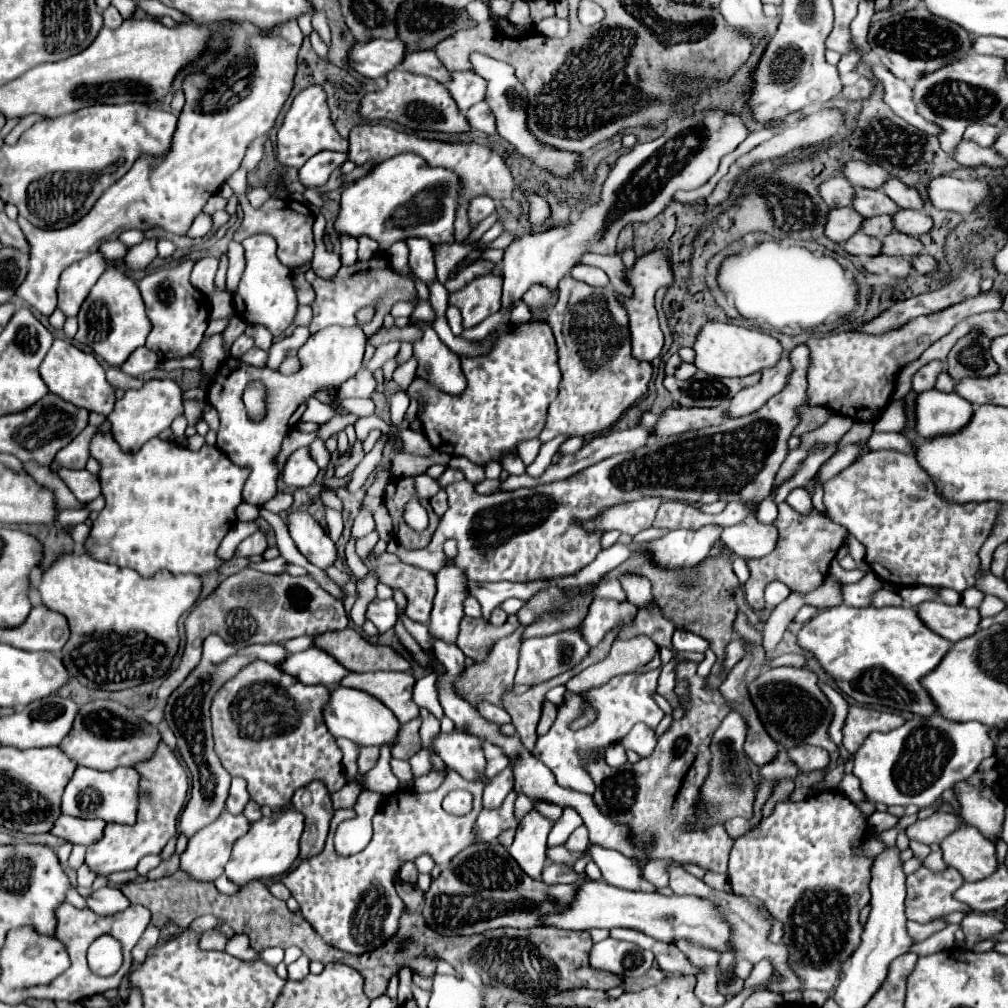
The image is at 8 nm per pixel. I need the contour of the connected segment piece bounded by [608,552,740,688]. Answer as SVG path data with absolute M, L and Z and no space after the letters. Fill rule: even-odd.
M640 552L640 554L634 554L630 560L626 560L622 566L614 568L608 574L608 578L618 578L620 574L638 574L638 576L648 578L652 582L654 602L662 610L662 616L668 618L676 626L676 630L688 630L688 632L700 634L702 638L710 642L710 648L720 660L712 666L708 682L710 686L718 688L726 678L726 674L722 674L722 658L724 658L724 648L732 640L732 634L734 634L732 622L738 610L734 592L740 586L736 574L732 572L732 562L728 560L728 554L720 558L708 556L698 566L686 568L686 570L662 570L662 568L656 568L650 562L650 558ZM690 580L692 580L692 586L690 586Z

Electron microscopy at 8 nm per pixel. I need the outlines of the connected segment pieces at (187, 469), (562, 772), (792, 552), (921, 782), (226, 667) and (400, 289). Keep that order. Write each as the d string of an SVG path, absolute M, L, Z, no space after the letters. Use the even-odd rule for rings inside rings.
M100 430L90 444L90 454L102 464L100 484L106 496L106 506L94 520L86 538L84 550L88 556L96 556L96 560L112 562L116 566L128 566L144 576L154 576L160 570L168 570L170 574L206 574L224 564L216 550L228 530L236 524L236 508L242 502L242 488L250 474L248 468L236 466L224 452L208 444L198 452L192 452L176 442L152 438L142 450L134 454L124 452L114 444L112 434L102 434Z
M650 670L650 672L640 672L640 674L618 674L610 682L586 690L586 694L570 694L566 692L564 704L558 706L558 718L552 724L550 732L546 736L540 736L532 755L544 763L554 774L557 783L584 794L594 792L594 782L586 770L590 762L596 760L598 752L604 750L606 746L620 742L634 724L644 722L648 728L656 728L658 722L664 718L664 710L656 704L656 688L658 688L658 676L660 670ZM592 704L596 710L594 722L590 722L586 728L572 730L570 722L578 720L584 714L584 706Z
M782 502L778 504L778 518L774 520L774 526L780 532L780 540L776 550L770 556L758 558L758 560L746 560L750 568L750 578L746 582L746 600L754 610L764 610L764 588L780 580L790 588L791 592L808 594L822 586L824 578L828 576L830 562L834 560L838 548L844 544L846 528L830 522L820 512L812 512L810 516L800 516L790 504Z
M938 714L930 718L912 718L906 722L906 726L900 726L892 732L872 732L854 754L852 772L860 780L864 796L872 802L882 802L886 806L916 804L918 808L928 808L942 796L944 790L960 780L970 778L984 758L996 754L996 746L988 732L990 728L982 726L980 722L950 722Z
M212 634L204 642L204 652L202 652L200 664L192 670L192 674L186 678L186 682L168 698L164 718L170 726L170 730L174 732L176 740L178 740L178 752L192 774L192 794L190 794L190 800L188 800L188 804L180 816L180 824L178 824L180 832L186 834L188 838L194 832L198 832L200 828L214 822L218 818L218 814L222 814L222 810L226 806L228 790L230 790L230 780L232 780L230 774L226 774L222 764L218 762L218 756L214 752L214 740L212 740L212 728L210 728L210 702L212 702L214 694L226 680L230 680L234 674L238 674L246 664L250 664L258 658L268 660L270 664L282 664L286 660L286 656L288 656L288 650L282 644L270 644L270 646L254 644L250 648L236 650L234 646L226 644L220 636Z
M378 254L368 262L358 260L354 266L342 266L332 280L316 278L312 282L312 286L316 290L316 300L312 304L314 318L310 324L312 334L322 330L322 328L328 328L328 326L354 326L356 324L356 312L360 308L374 306L376 308L374 318L362 326L364 334L372 336L382 326L382 320L390 312L394 302L398 302L398 300L414 302L414 296L416 296L414 282L410 278L398 274L396 270L392 270L388 260L384 256L378 256Z

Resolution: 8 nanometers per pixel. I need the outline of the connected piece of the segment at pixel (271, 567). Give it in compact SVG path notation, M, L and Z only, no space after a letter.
M281 556L273 560L263 560L260 563L250 563L248 567L268 574L280 574L285 571L285 566L288 564Z

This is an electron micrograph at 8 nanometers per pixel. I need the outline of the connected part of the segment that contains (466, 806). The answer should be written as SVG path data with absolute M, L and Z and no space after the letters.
M448 793L443 800L444 810L452 815L462 816L472 809L473 799L465 799L465 793Z

